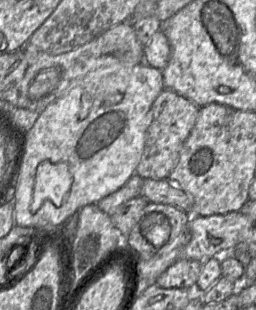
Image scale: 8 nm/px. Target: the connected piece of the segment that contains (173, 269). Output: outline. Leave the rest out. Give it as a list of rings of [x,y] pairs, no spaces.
[[[179,259],[157,278],[156,284],[163,288],[195,289],[203,263],[198,260]]]

